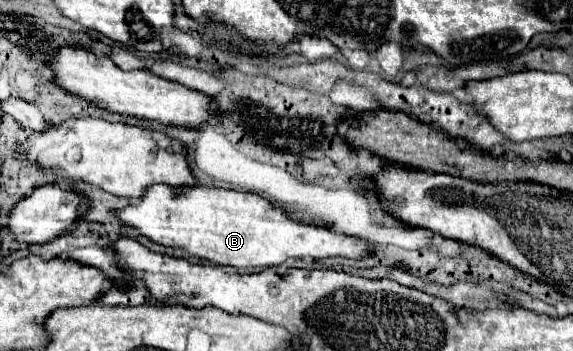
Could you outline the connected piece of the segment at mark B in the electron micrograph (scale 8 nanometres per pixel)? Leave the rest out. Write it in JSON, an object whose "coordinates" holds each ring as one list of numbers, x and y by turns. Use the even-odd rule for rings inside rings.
{"coordinates":[[153,184,135,204,115,210,113,214,119,222,135,228,155,244,185,248,201,260,233,268,269,268,289,258,361,258,369,250,363,240,335,236,325,228,317,230,291,220,281,208,255,192]]}

